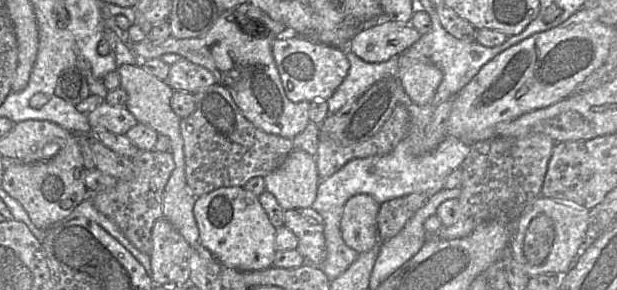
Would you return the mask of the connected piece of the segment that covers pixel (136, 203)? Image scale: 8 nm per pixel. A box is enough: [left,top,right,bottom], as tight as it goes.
[90,150,175,255]

